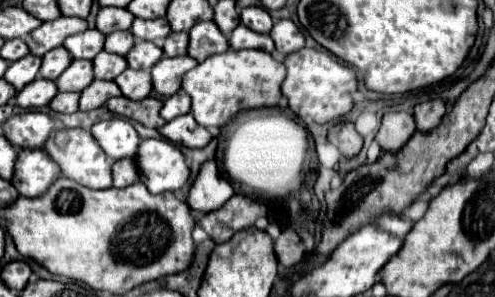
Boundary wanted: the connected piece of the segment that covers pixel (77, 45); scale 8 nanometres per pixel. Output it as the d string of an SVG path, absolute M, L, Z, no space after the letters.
M87 29L83 33L71 35L65 39L63 47L71 53L73 59L93 59L103 49L105 35L97 29Z

